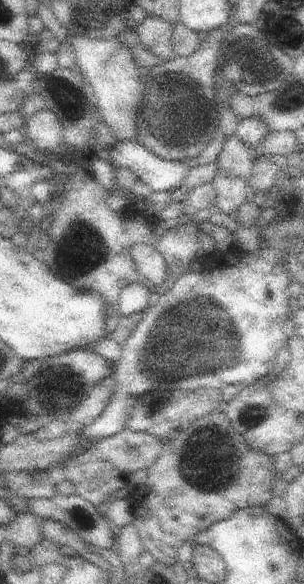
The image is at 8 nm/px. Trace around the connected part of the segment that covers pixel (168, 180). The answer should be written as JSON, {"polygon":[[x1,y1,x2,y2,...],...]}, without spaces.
{"polygon":[[117,141,105,157,117,169,131,169,133,175,151,189,151,193,171,191,183,185,189,167,181,161,167,161,145,149,141,143]]}

